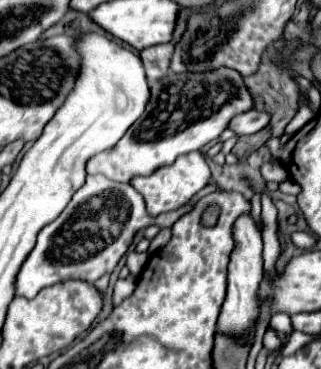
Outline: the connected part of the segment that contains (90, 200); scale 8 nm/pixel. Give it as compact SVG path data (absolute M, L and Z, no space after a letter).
M102 174L88 176L86 184L72 196L64 212L38 232L36 248L30 252L30 258L24 262L16 278L16 296L34 298L44 286L52 286L64 280L84 280L92 284L100 276L114 270L118 260L132 244L136 232L152 225L162 229L171 228L192 208L194 204L188 204L175 211L152 217L146 212L142 196L130 184L114 182Z

